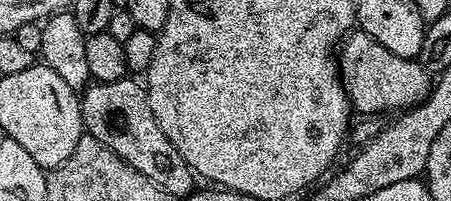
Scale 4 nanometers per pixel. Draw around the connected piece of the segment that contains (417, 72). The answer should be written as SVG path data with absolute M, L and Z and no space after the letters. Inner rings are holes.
M358 29L352 30L342 40L337 51L337 62L339 65L339 79L343 82L343 88L347 91L347 99L350 101L352 108L358 114L360 111L363 114L360 116L363 117L379 117L375 115L383 115L386 111L402 113L410 108L418 107L431 93L432 76L421 66L418 58L402 59L397 57L393 53L389 53L389 49L385 49L385 45L373 41L373 37L369 37Z

